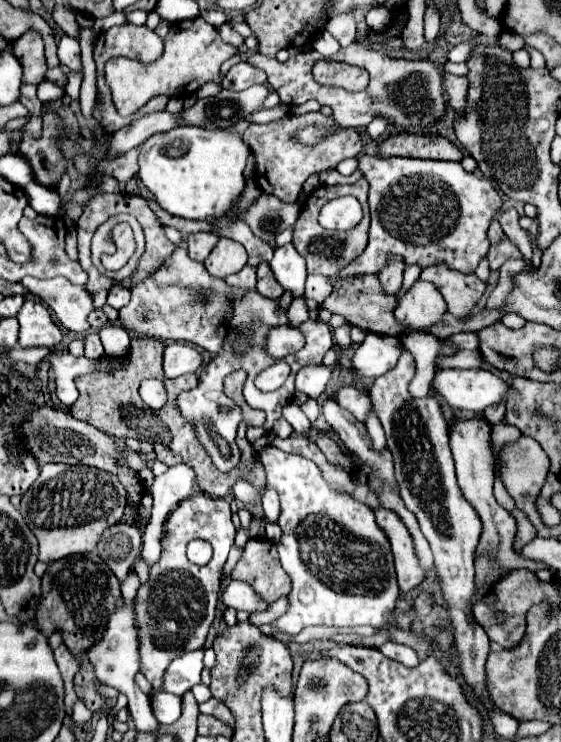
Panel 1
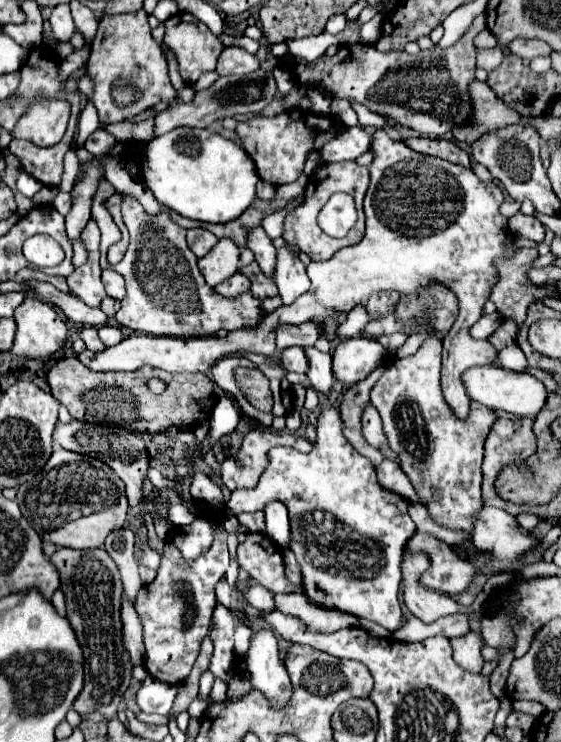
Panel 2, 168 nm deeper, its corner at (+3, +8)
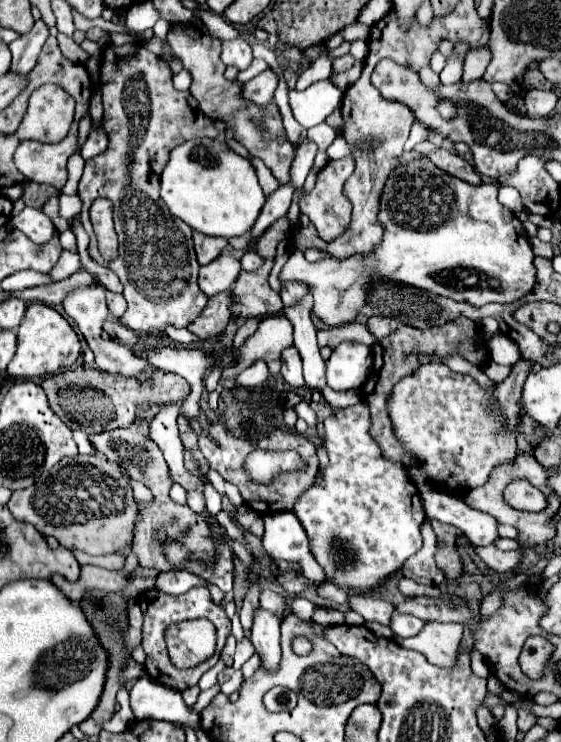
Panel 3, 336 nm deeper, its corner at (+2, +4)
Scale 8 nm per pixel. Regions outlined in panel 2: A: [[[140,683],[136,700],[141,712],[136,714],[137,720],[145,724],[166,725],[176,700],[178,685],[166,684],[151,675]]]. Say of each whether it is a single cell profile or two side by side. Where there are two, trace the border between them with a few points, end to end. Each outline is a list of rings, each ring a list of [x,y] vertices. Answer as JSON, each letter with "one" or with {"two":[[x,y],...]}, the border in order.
{"A":{"two":[[141,712],[166,714],[168,716]]}}

